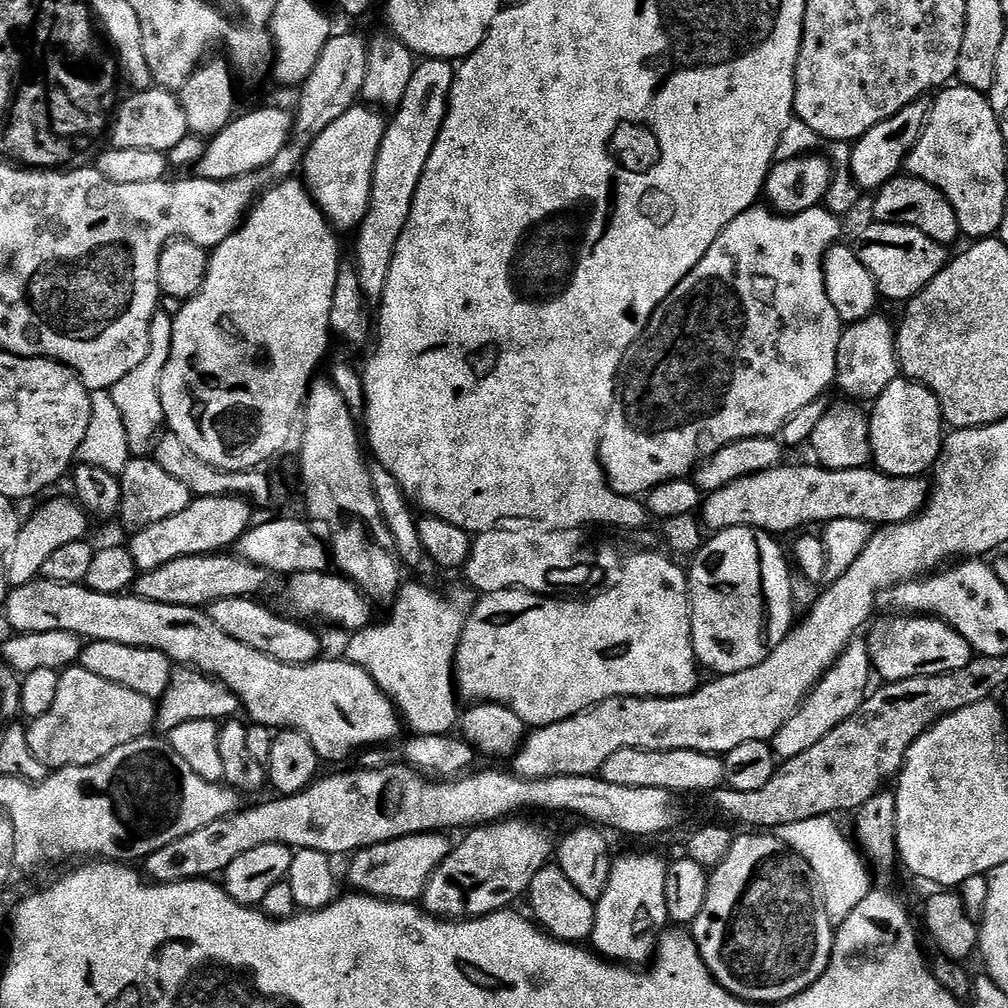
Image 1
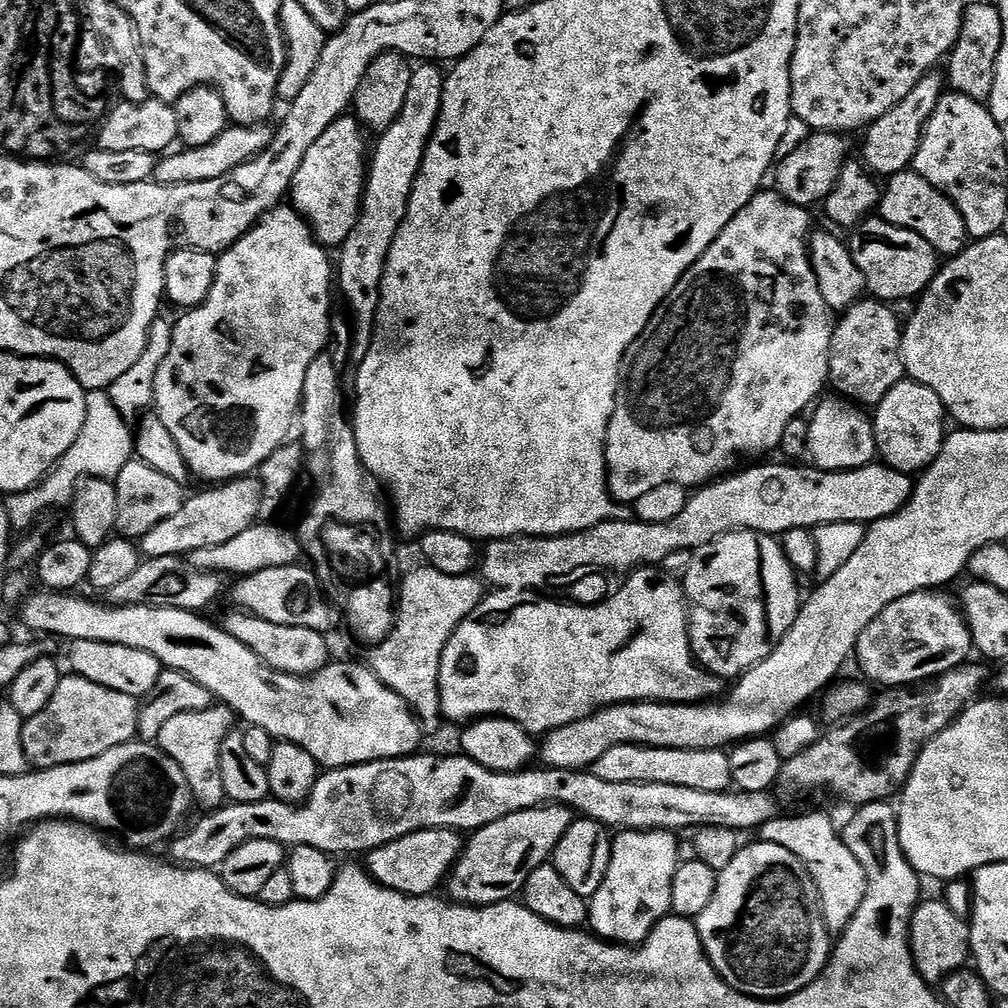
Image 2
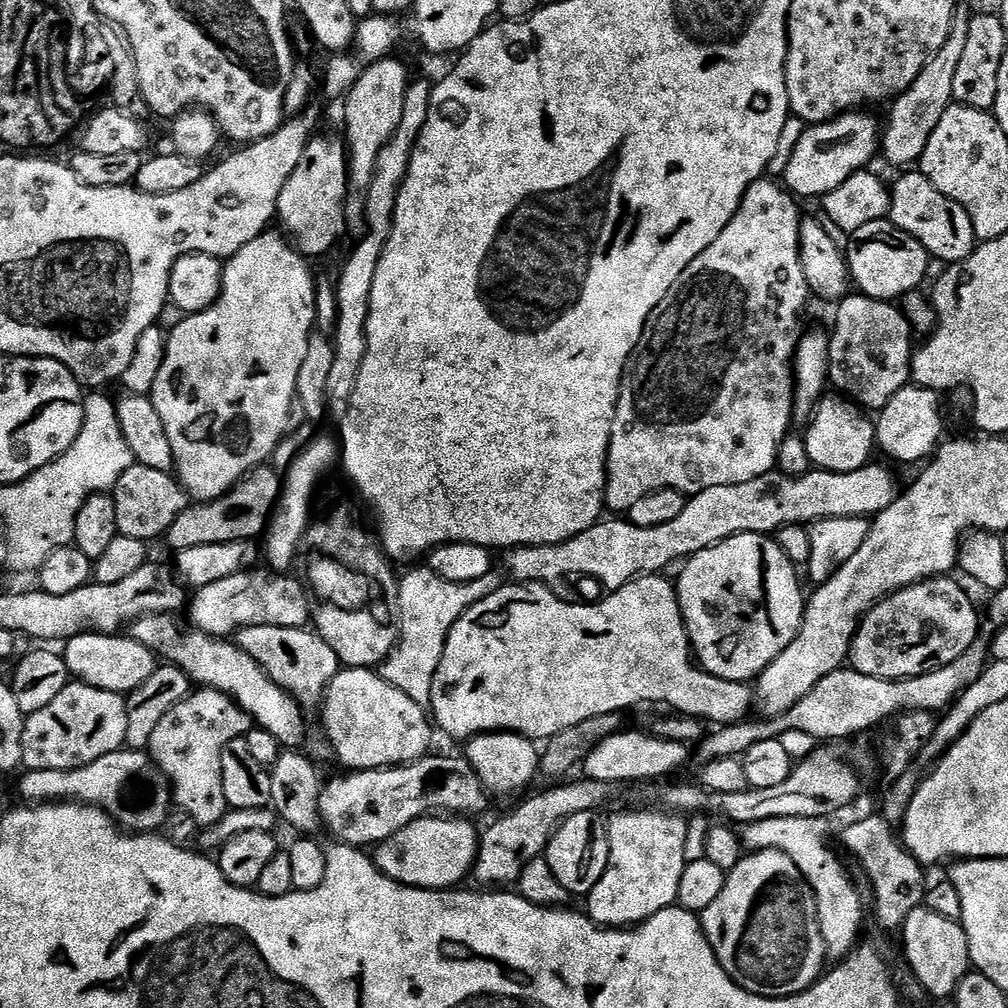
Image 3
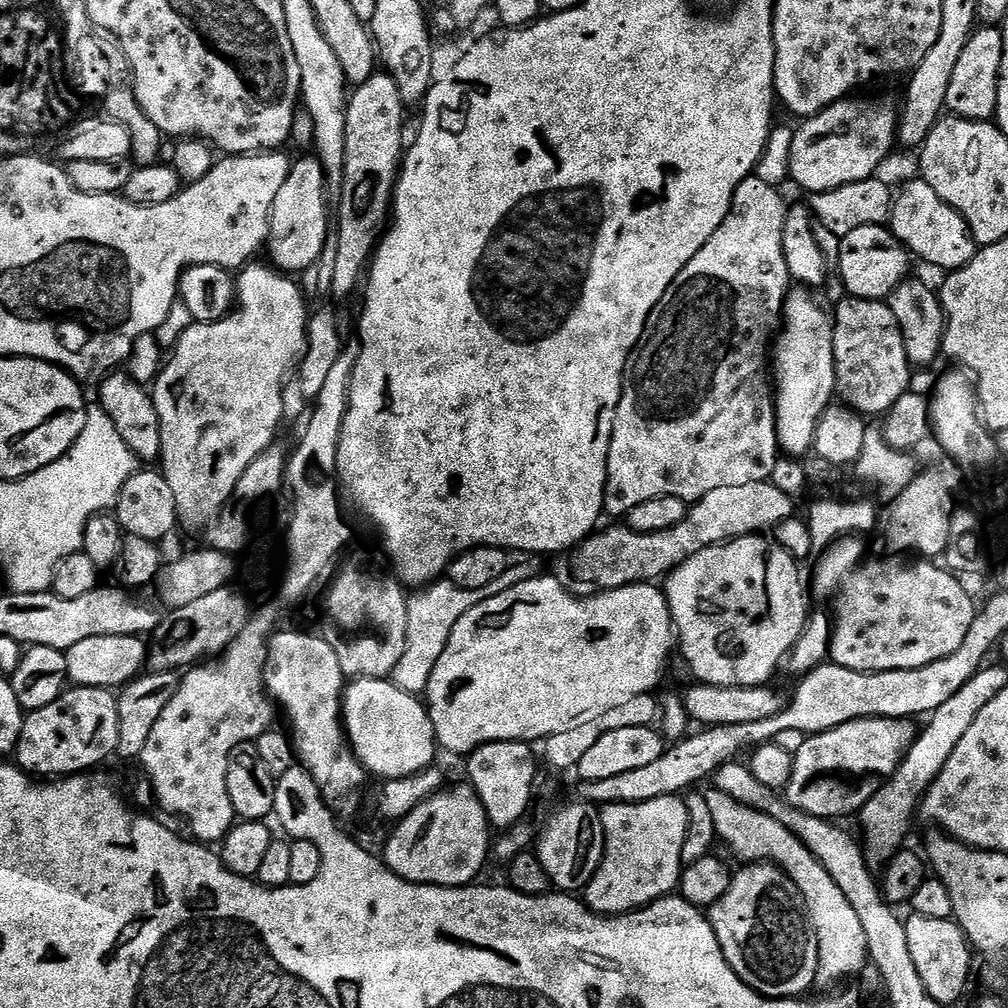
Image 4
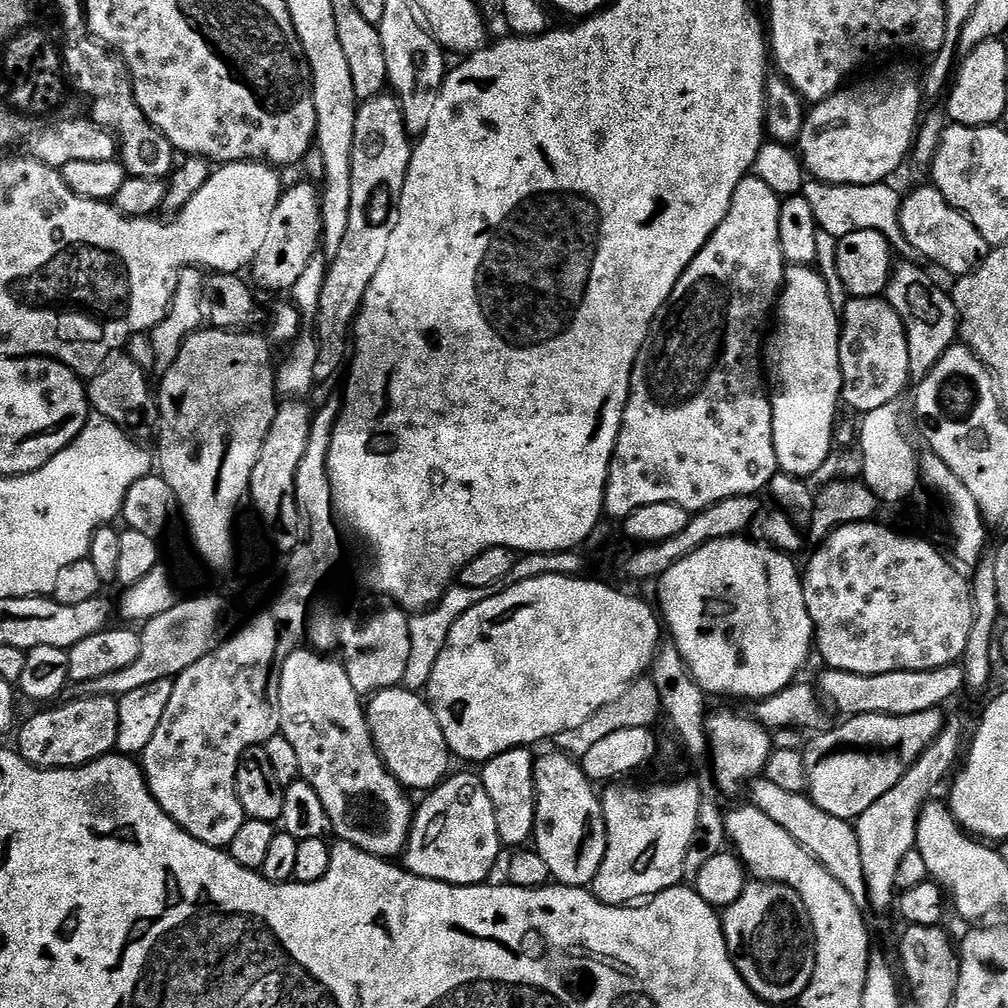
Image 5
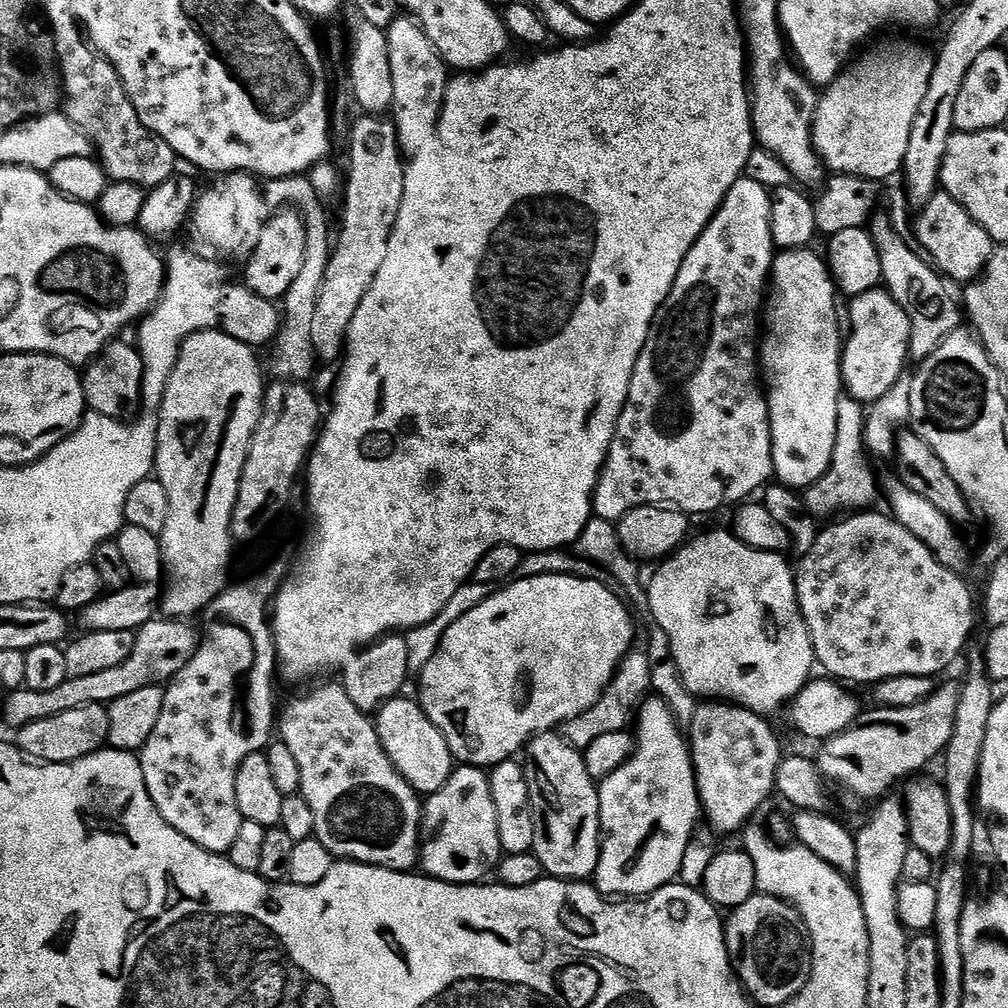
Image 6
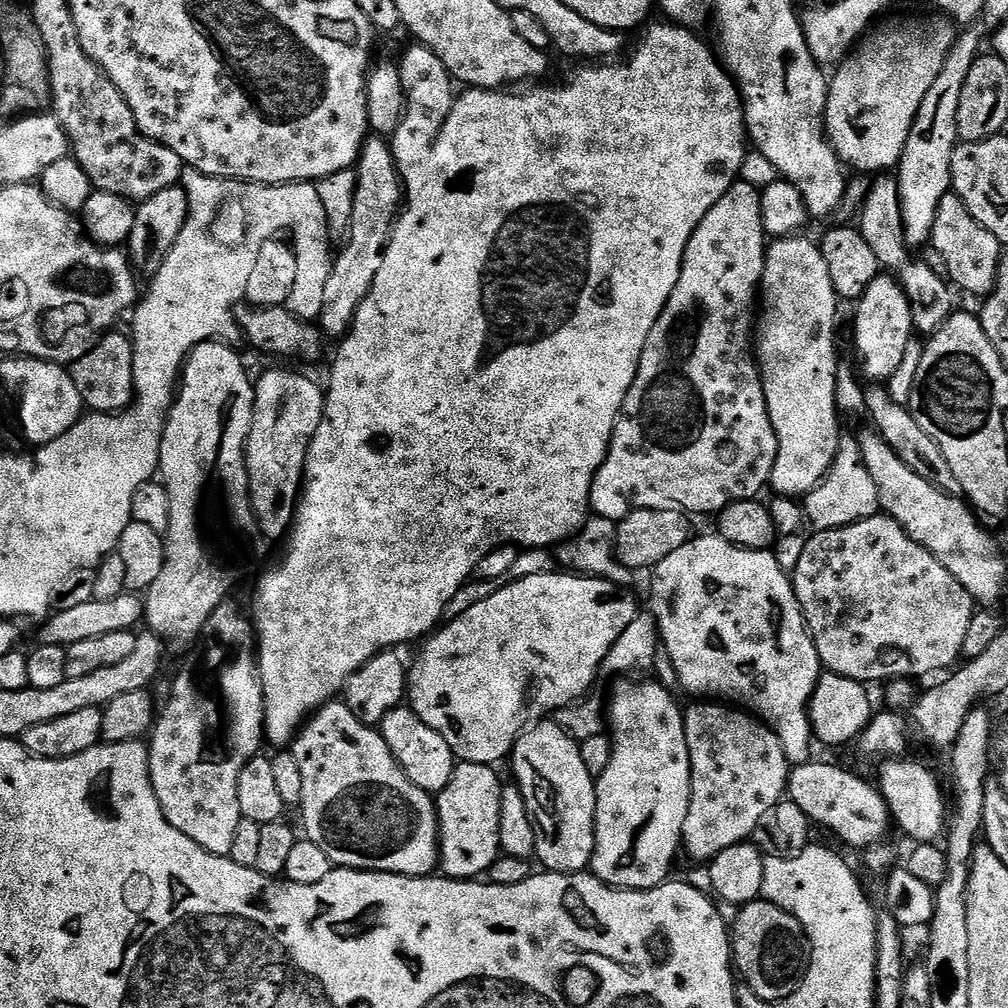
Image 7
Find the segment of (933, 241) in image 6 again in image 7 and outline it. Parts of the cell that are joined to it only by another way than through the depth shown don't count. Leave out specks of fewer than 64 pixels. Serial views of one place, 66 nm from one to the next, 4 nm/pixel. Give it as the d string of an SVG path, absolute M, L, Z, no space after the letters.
M954 194L942 198L938 206L930 248L940 255L945 268L943 271L957 289L960 287L962 291L969 292L972 296L984 298L996 287L996 275L1000 269L1002 255L1000 240L994 238L994 234L986 230L986 226L982 226L974 219L970 210L966 210L964 203Z

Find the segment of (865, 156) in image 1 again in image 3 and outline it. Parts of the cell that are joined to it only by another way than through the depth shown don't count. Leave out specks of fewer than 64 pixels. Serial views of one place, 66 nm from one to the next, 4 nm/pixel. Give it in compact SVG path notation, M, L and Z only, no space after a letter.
M964 2L957 3L956 16L953 18L950 36L946 38L946 46L942 46L942 50L938 50L938 54L934 54L926 66L922 66L922 74L914 78L911 86L891 101L892 113L888 116L888 125L883 125L879 151L894 167L903 169L919 161L920 155L926 150L926 142L930 142L930 134L934 134L934 126L942 122L942 114L946 114L946 110L952 107L954 74L958 71L958 61L966 50L966 34L970 31L972 18L973 13L968 12Z

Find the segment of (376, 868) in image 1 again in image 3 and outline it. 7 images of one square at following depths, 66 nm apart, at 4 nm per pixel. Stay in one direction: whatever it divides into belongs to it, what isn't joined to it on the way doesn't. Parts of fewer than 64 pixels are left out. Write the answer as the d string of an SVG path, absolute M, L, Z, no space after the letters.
M423 816L410 826L402 826L398 834L375 845L374 859L382 874L394 882L411 888L452 890L459 880L468 880L476 863L476 851L480 848L481 833L471 819L450 816Z

